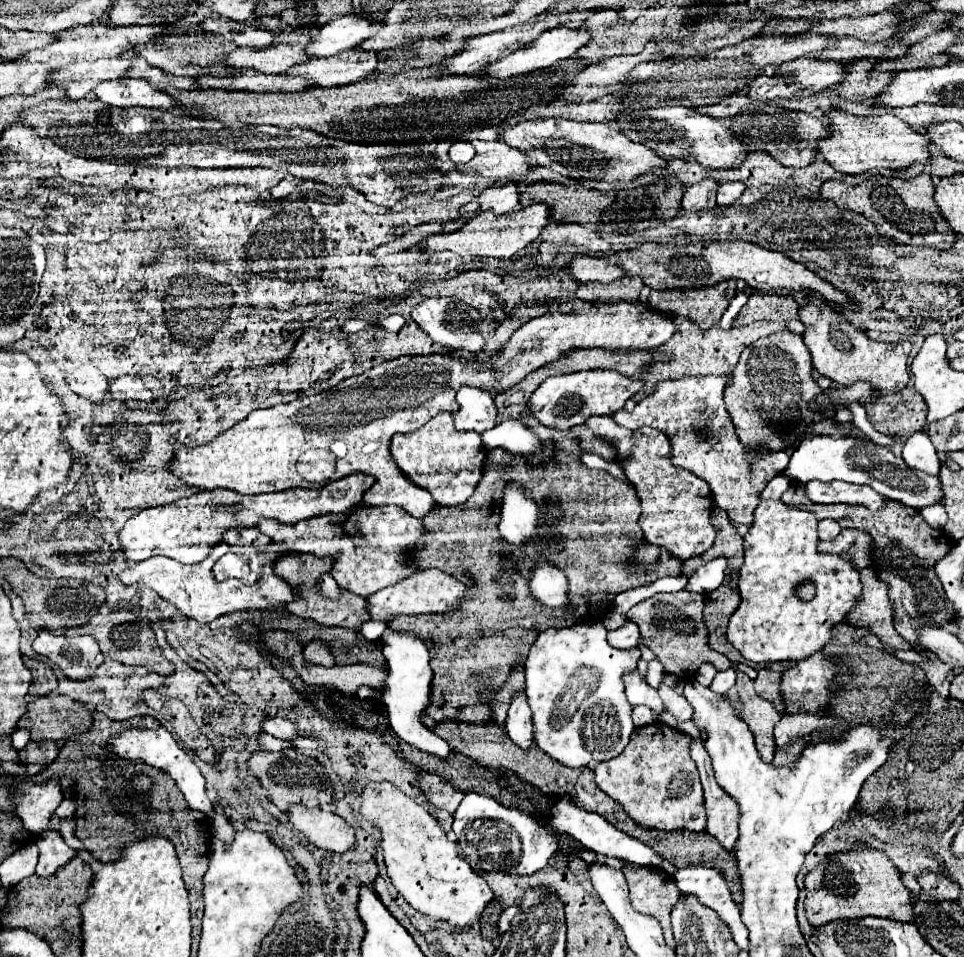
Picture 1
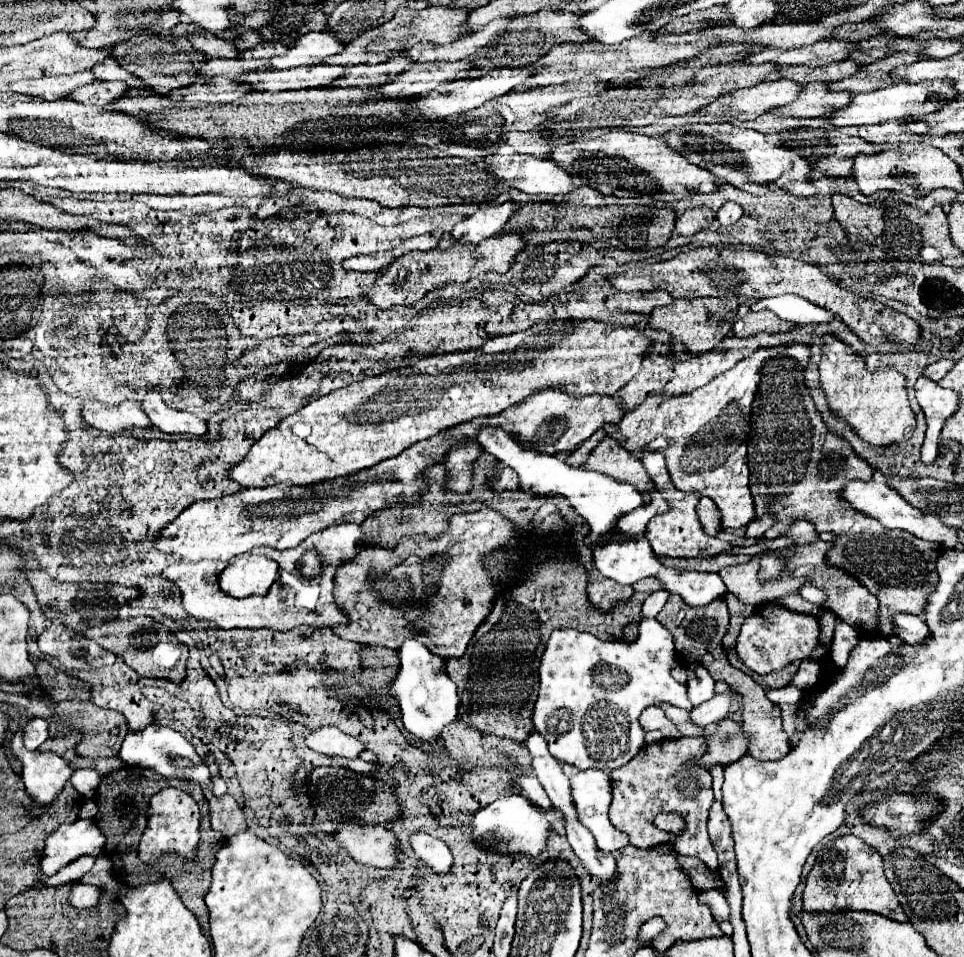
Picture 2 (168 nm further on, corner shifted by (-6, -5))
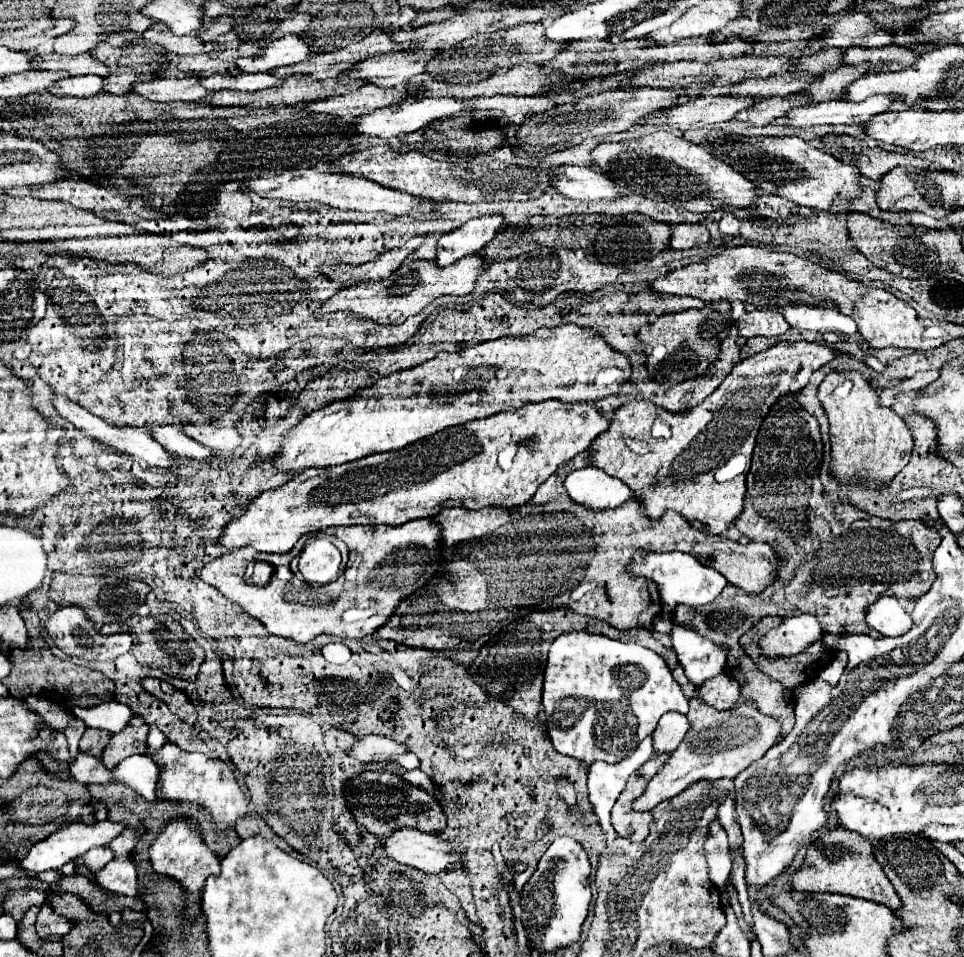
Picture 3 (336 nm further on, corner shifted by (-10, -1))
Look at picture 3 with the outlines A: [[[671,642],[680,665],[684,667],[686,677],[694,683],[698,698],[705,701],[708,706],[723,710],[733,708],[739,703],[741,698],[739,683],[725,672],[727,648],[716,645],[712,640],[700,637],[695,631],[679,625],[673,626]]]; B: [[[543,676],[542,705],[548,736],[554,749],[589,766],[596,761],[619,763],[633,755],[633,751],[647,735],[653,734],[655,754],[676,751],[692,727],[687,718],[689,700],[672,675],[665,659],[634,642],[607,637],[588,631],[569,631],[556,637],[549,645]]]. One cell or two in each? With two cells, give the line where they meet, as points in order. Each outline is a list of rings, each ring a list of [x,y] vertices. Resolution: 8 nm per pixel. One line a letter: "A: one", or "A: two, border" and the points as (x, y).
A: two, border (724, 672), (715, 674), (696, 689)
B: two, border (686, 715), (676, 710), (668, 710), (658, 720), (653, 733)

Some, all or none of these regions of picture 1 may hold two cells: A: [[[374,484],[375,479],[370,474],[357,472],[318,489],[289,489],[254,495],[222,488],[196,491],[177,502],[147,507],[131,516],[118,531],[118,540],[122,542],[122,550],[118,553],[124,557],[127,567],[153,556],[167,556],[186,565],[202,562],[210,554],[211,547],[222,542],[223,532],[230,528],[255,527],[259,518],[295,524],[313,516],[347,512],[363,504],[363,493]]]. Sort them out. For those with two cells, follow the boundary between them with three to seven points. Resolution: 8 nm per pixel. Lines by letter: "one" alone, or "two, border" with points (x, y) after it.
A: one

